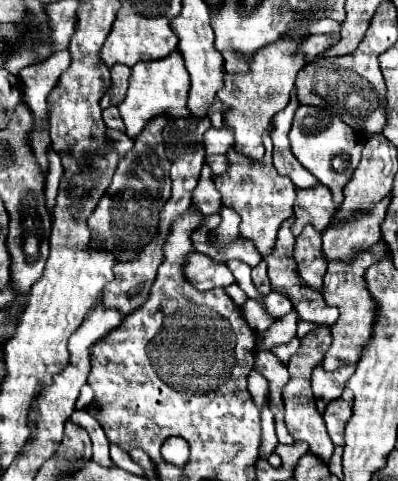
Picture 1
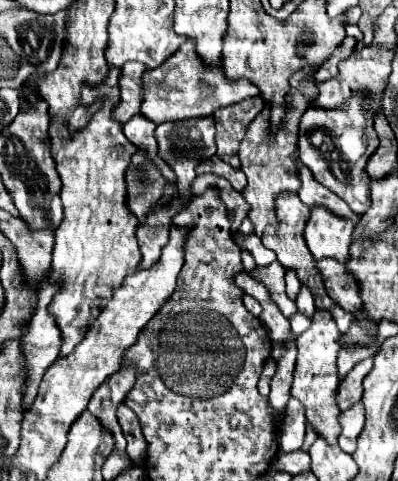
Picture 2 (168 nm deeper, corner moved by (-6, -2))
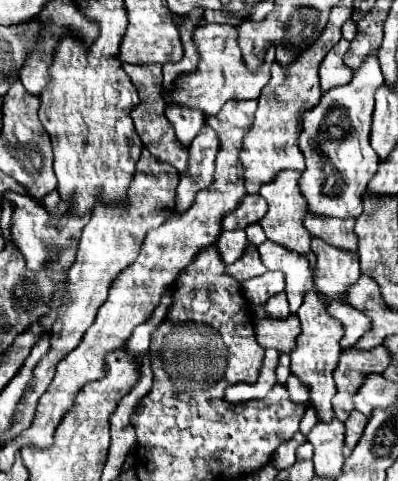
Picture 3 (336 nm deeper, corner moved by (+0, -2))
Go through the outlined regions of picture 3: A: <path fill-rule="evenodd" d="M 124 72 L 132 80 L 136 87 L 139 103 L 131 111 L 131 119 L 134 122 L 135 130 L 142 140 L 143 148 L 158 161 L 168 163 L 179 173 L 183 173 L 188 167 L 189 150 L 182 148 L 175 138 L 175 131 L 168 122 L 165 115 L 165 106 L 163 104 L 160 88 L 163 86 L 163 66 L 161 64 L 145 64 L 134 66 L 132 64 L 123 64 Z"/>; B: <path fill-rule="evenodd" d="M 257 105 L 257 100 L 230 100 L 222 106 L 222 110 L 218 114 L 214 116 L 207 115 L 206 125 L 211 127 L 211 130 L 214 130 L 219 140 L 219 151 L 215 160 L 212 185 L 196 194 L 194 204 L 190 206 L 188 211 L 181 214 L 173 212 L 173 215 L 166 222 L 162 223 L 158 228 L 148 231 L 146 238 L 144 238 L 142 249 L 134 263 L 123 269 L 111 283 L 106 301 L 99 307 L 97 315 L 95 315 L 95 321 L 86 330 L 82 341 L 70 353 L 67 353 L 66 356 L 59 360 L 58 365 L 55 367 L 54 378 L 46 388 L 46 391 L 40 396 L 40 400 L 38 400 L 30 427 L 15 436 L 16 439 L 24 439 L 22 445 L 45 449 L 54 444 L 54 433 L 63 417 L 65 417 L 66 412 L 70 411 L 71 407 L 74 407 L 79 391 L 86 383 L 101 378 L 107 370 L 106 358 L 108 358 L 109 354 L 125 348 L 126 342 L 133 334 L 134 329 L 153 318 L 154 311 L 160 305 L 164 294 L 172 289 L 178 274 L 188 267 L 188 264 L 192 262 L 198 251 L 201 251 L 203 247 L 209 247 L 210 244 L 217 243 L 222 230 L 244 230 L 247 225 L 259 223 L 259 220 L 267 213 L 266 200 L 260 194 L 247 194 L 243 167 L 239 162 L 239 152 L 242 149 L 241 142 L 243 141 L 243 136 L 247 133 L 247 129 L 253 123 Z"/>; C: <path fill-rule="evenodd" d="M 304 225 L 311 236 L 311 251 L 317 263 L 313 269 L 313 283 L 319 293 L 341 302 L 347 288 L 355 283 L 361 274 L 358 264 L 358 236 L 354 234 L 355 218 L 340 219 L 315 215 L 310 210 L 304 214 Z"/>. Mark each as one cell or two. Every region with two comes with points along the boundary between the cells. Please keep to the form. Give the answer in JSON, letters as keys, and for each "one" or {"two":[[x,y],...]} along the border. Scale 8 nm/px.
{"A":"one","B":{"two":[[246,194],[229,211],[226,211],[221,216],[220,225],[223,229]]},"C":{"two":[[311,236],[317,235],[331,244],[355,253]]}}

